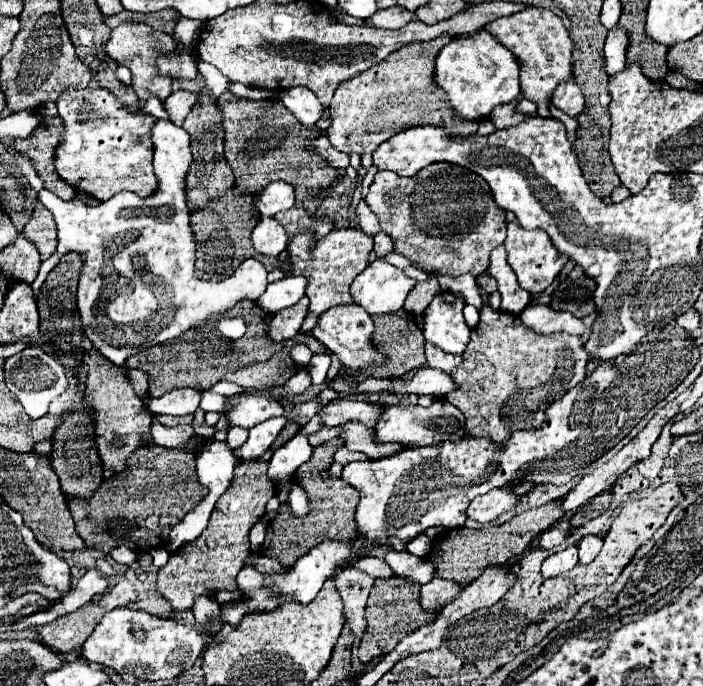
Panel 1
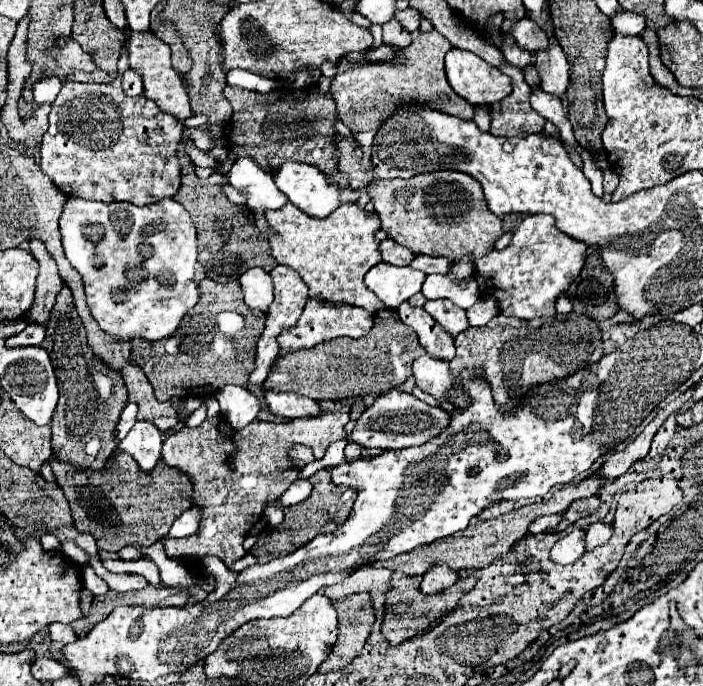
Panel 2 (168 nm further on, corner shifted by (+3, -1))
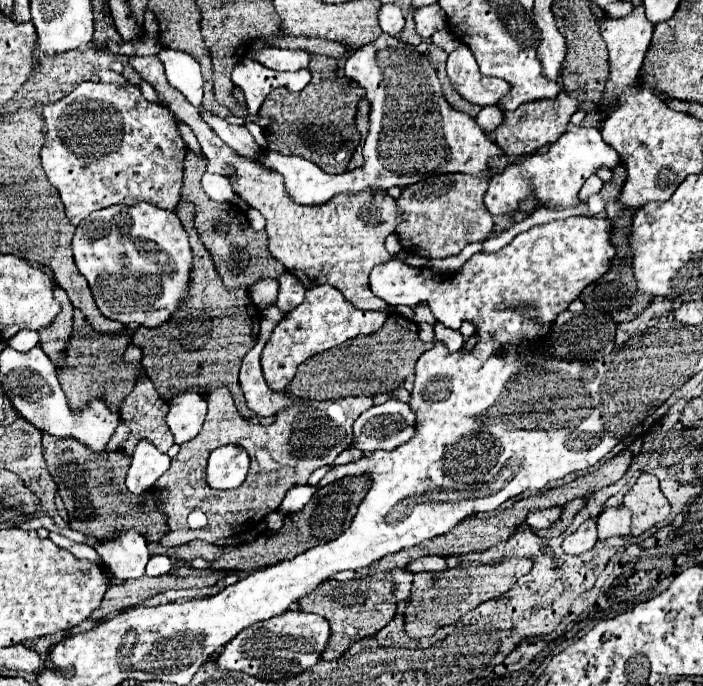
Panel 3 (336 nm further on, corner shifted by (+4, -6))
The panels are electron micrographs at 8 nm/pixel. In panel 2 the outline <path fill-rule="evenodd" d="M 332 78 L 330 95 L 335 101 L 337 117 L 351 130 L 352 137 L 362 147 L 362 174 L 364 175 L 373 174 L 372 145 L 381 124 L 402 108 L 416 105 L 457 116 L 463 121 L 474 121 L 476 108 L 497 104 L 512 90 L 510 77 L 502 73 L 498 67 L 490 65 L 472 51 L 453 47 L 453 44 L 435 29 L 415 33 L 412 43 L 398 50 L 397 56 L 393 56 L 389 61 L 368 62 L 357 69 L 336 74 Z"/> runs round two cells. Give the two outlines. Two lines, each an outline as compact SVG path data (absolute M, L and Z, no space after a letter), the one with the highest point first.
M435 29L418 32L412 43L398 50L393 59L368 62L332 77L330 95L335 101L338 120L351 130L363 150L362 174L373 174L372 145L381 124L404 107L416 105L457 116L463 121L474 121L476 107L459 97L447 82L444 58L451 48L453 44Z
M458 47L451 48L445 54L444 69L451 89L473 107L492 106L501 102L504 97L511 93L512 81L510 77L472 51Z

